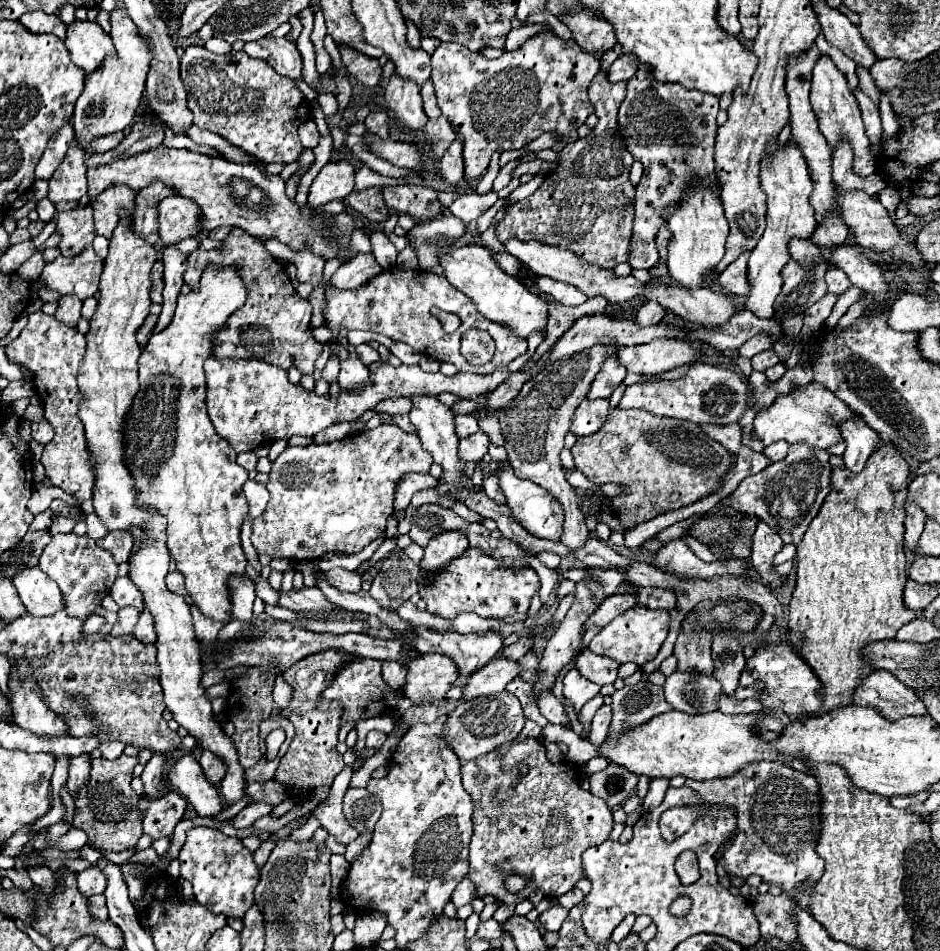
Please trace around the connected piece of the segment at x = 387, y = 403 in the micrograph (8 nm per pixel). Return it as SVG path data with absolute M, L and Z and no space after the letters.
M388 398L388 400L382 400L378 406L374 406L374 412L396 416L396 414L408 414L410 406L412 406L410 398Z

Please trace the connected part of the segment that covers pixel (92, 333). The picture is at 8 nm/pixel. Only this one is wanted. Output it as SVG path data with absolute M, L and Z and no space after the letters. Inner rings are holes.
M122 210L120 214L120 222L118 228L114 230L112 238L110 238L110 246L108 246L108 256L106 256L106 264L104 264L104 272L100 276L100 300L98 300L98 308L90 320L90 330L86 334L88 346L86 346L86 354L82 358L82 366L78 372L78 392L82 396L80 402L80 420L84 424L84 432L86 432L86 444L88 444L88 454L90 454L90 468L94 468L96 472L96 484L94 484L94 512L96 516L104 522L104 526L108 528L108 532L130 532L132 526L140 528L140 540L138 540L138 550L130 556L128 564L130 564L130 580L138 586L138 590L142 592L144 598L144 606L150 610L150 614L154 616L154 628L156 628L156 662L160 666L160 684L164 688L164 702L168 706L168 710L172 712L174 720L188 728L188 732L200 740L202 748L212 750L216 756L220 756L226 764L228 764L228 774L220 784L220 794L224 796L226 804L234 804L236 800L240 800L244 796L244 768L238 764L238 754L236 748L230 740L230 736L226 736L220 728L220 724L214 720L214 712L210 702L206 700L206 690L200 686L200 678L202 678L202 660L200 660L200 644L194 636L194 626L192 626L192 616L190 616L190 606L184 602L182 596L170 592L164 584L164 578L168 574L168 560L170 560L170 552L166 548L166 518L162 518L156 510L148 510L146 506L136 502L136 484L134 478L130 474L130 470L124 464L124 422L126 416L130 412L130 406L140 390L138 384L138 356L142 352L142 348L136 342L136 332L142 328L142 322L148 316L148 308L150 308L150 270L154 266L154 262L158 260L158 252L154 246L150 246L146 240L136 238L134 234L134 218L130 214L126 214Z

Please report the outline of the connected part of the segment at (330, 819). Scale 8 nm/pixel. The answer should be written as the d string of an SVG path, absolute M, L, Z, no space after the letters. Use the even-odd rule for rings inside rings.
M346 766L336 776L328 797L314 810L314 816L316 816L320 824L332 836L336 836L336 840L342 842L342 844L350 844L358 836L358 830L354 830L350 824L346 824L346 818L342 814L342 800L349 788L350 778L352 778L352 766Z

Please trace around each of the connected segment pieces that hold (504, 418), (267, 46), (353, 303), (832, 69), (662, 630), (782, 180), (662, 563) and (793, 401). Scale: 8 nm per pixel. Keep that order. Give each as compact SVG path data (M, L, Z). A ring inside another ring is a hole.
M592 346L590 350L572 354L562 362L548 364L536 378L532 378L520 394L502 410L498 410L498 420L504 434L504 448L508 452L510 466L518 478L526 478L554 496L564 510L564 530L560 542L568 550L578 550L588 540L588 528L584 526L584 514L580 510L580 502L584 496L576 496L574 488L564 478L564 468L560 464L560 450L564 448L564 436L570 430L570 420L576 412L576 406L586 398L594 376L600 372L600 366L608 354L612 354L616 346Z
M260 38L244 46L244 52L252 58L268 62L278 74L290 80L302 80L302 58L294 42L286 38Z
M390 268L378 274L370 280L370 284L364 284L356 290L334 290L330 284L326 286L326 320L328 328L338 334L342 328L346 330L370 330L384 334L396 342L404 342L412 346L414 350L438 360L438 362L452 362L460 372L474 372L474 374L490 374L490 370L508 366L514 358L528 352L526 340L518 338L508 326L490 322L488 318L482 318L478 314L476 306L458 292L444 276L428 274L424 270L400 270ZM438 312L450 312L456 314L462 324L456 332L448 334L444 332ZM478 328L486 330L494 342L496 342L496 354L494 358L484 366L472 366L468 364L460 354L460 338L466 330Z
M820 56L812 70L812 90L810 100L820 124L820 132L826 136L830 146L836 146L840 138L846 138L854 148L854 173L860 177L867 177L876 172L876 158L870 154L870 142L864 134L864 124L860 118L860 106L848 86L846 74L836 68L830 56Z
M634 606L634 608L626 610L624 614L616 616L608 626L604 626L600 630L600 634L594 636L594 640L590 642L588 648L594 654L608 656L608 658L616 660L618 664L624 664L626 660L632 660L638 666L642 666L648 660L656 658L662 642L666 640L668 624L670 624L670 614L666 610L650 610L646 606Z
M794 142L778 146L776 152L762 162L760 182L762 182L762 190L768 198L766 200L766 208L768 208L766 210L766 230L748 260L750 292L744 302L744 308L750 310L752 314L756 314L758 318L772 318L774 316L774 300L782 288L780 272L786 266L786 262L790 260L790 252L788 252L790 238L810 240L810 234L814 234L814 224L816 224L814 208L808 202L814 182L810 178L810 172L808 172L802 152Z
M672 540L664 544L654 554L654 566L664 572L674 572L680 578L714 578L722 574L730 576L748 576L746 560L716 560L702 562L694 552L684 544L684 540Z
M810 382L788 396L776 398L776 402L770 408L758 414L754 420L754 436L760 438L764 446L778 440L786 440L790 444L806 442L816 448L830 448L842 440L840 424L842 420L850 420L850 418L860 418L860 416L852 412L842 400L838 400L830 390L818 386L816 382Z

